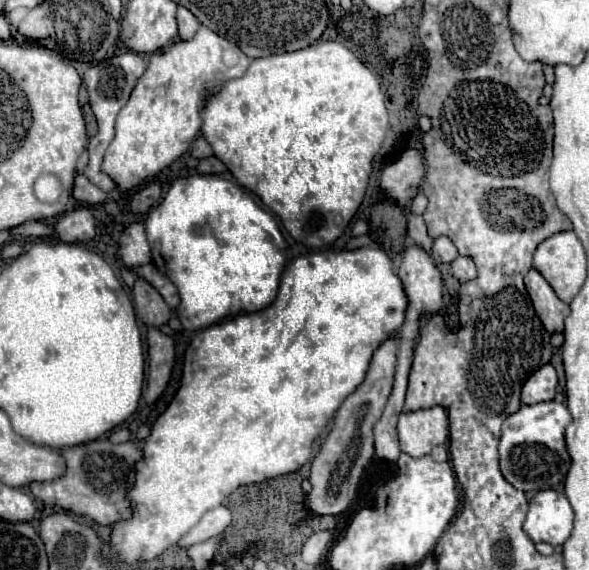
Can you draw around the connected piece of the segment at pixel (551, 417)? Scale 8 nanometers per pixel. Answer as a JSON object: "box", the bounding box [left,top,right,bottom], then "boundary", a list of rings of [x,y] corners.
{"box":[499,401,571,493],"boundary":[[[557,401],[521,405],[519,411],[505,417],[499,439],[499,469],[503,477],[523,493],[535,493],[543,491],[543,487],[561,485],[571,465],[563,437],[563,431],[569,423],[569,409]]]}

